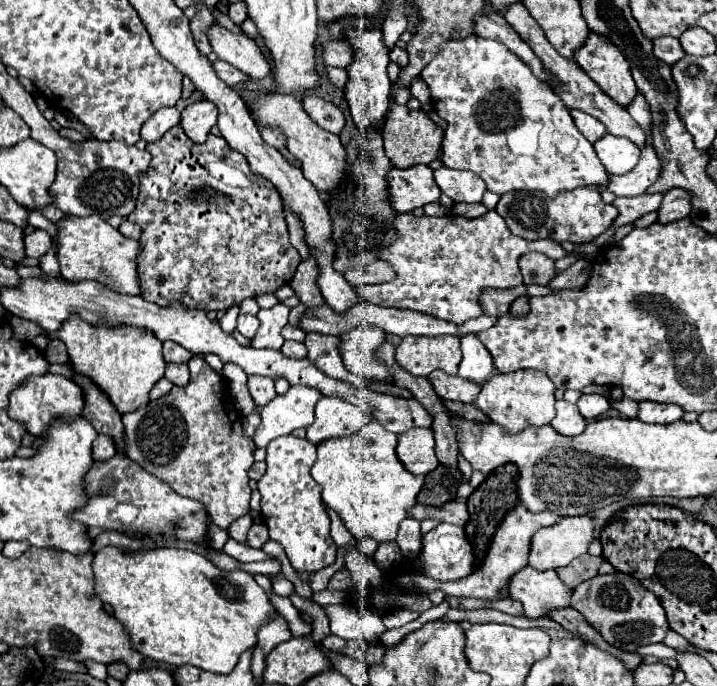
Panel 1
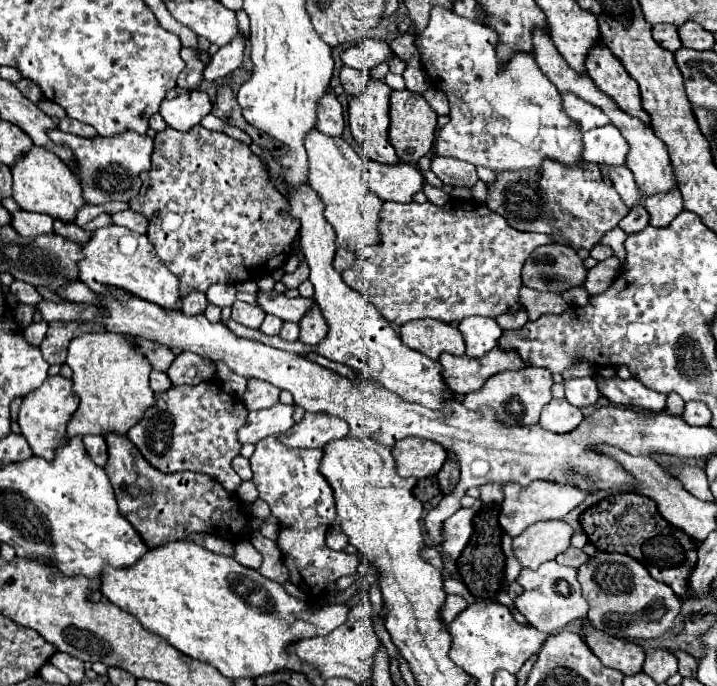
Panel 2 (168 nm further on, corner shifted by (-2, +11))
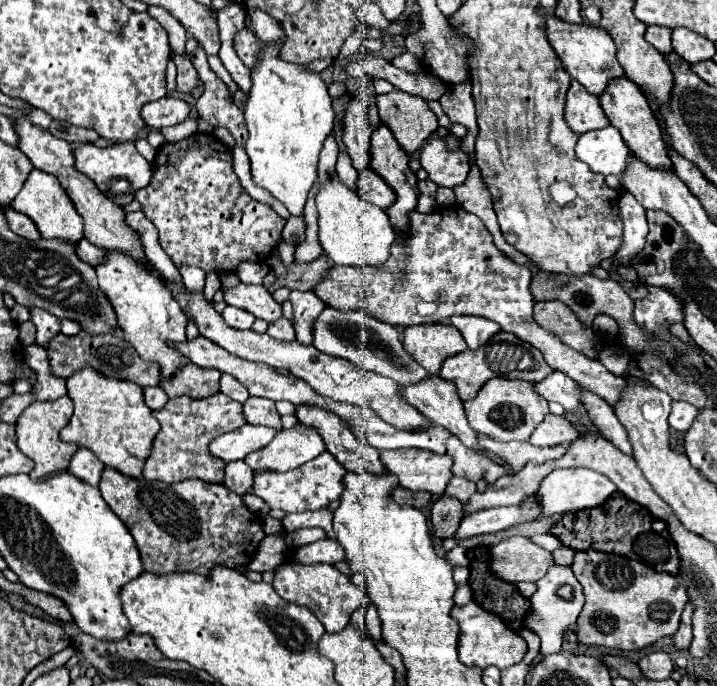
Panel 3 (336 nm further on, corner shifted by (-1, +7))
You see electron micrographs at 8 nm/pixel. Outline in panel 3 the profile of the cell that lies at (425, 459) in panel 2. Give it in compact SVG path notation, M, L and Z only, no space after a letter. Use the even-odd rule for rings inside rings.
M399 448L399 450L387 450L381 454L381 460L385 468L397 476L399 486L413 490L413 492L429 492L429 494L443 494L447 488L447 482L451 480L451 458L449 456L439 456L427 450L417 450L417 448Z

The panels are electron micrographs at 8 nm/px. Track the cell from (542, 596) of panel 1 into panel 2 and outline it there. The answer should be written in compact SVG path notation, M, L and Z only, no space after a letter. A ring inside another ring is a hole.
M556 560L544 562L538 570L524 568L518 576L518 584L524 588L524 592L514 600L516 608L526 616L526 620L536 626L538 630L552 634L564 628L570 620L584 618L588 612L588 602L580 594L580 584L576 580L576 570L568 566L560 566ZM560 582L568 584L568 594L560 592Z

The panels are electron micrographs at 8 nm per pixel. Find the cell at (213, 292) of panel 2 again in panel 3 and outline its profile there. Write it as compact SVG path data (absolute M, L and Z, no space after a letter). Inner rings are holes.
M181 264L177 266L179 272L181 272L181 278L183 278L183 284L191 290L203 290L205 288L205 272L201 272L201 268L195 268L195 266L187 266L187 264Z

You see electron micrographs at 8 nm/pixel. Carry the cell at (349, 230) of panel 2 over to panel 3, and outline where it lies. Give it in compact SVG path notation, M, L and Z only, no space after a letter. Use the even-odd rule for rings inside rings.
M333 176L317 194L319 212L319 242L327 258L337 266L357 266L357 268L381 268L387 258L391 244L395 242L395 232L391 228L385 210L359 200L359 194L351 192L347 186Z

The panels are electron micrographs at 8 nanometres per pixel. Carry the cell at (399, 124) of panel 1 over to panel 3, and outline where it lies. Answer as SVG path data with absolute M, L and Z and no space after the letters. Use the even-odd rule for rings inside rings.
M393 90L377 96L377 108L381 122L393 132L407 154L419 150L439 128L437 116L427 102L407 92Z

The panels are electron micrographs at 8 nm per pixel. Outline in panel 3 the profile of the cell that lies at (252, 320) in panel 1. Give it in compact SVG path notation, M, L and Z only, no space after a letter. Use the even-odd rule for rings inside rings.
M227 306L221 316L227 326L237 328L237 330L249 330L251 324L255 322L255 318L249 312L243 312L241 308L235 308L235 306Z

